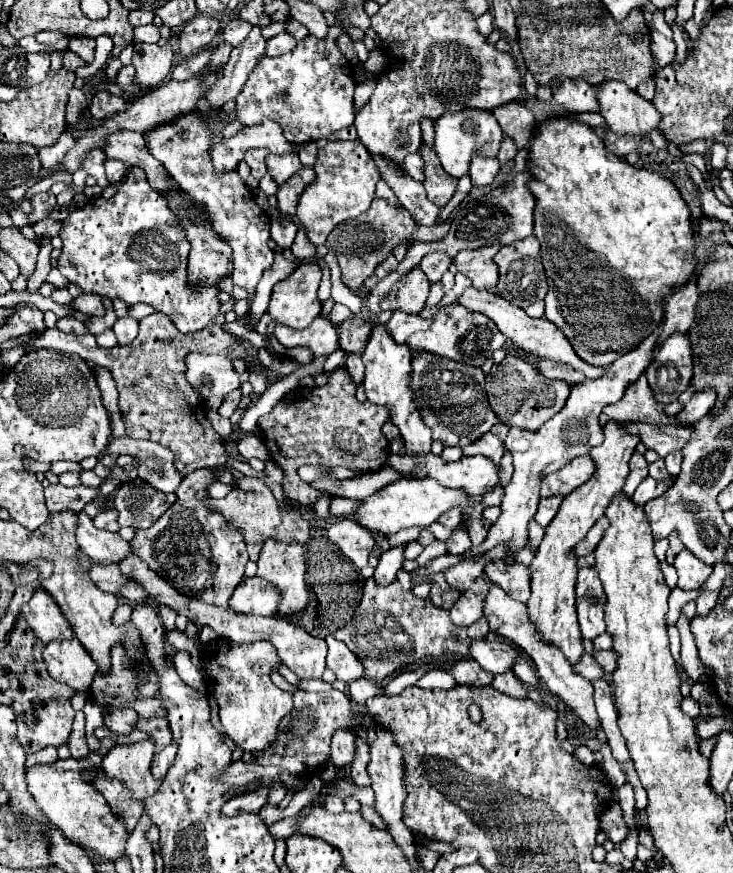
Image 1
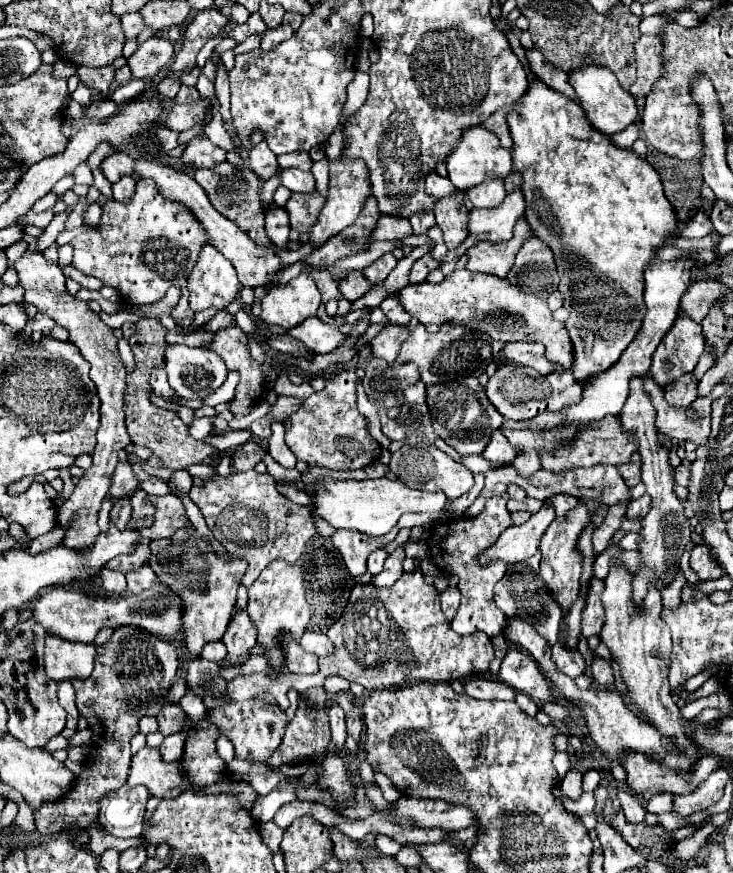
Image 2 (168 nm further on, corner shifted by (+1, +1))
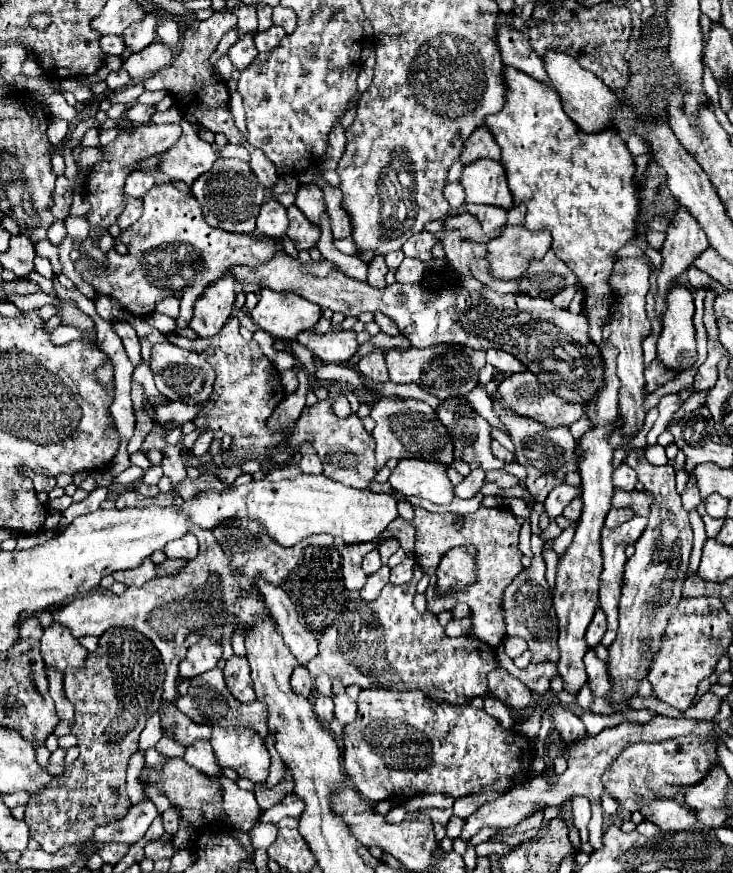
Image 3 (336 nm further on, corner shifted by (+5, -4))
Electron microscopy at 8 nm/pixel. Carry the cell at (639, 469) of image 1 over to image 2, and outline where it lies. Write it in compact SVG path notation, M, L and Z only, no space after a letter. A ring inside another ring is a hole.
M636 452L632 454L632 458L630 458L628 464L618 466L618 472L622 474L622 478L626 480L626 484L628 484L630 488L634 488L636 484L640 484L640 478L638 478L638 466L640 466L640 458L638 458Z

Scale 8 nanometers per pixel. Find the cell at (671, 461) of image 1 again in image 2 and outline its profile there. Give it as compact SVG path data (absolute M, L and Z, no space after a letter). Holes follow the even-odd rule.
M684 460L678 468L676 468L676 482L684 488L690 486L690 466L688 466L688 460Z

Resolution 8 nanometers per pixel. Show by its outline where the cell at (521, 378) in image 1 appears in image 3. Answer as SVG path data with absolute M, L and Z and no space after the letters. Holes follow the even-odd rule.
M530 371L512 373L504 381L500 381L494 401L502 403L502 407L512 409L514 413L518 413L522 417L530 417L546 427L572 425L574 421L578 421L582 417L582 407L578 407L578 403L566 403L564 399L558 399L558 395L554 395L554 391L550 391L546 385L538 383L538 377Z

